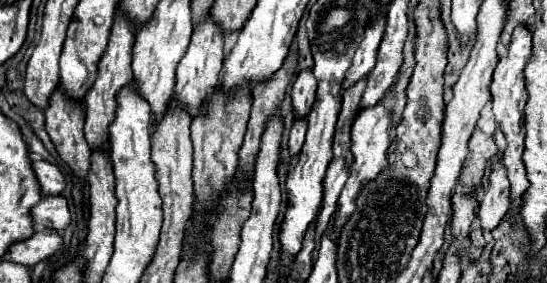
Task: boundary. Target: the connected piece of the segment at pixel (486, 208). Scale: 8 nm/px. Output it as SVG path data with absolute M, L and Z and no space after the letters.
M501 151L495 157L493 171L489 177L491 185L489 185L485 197L481 199L479 213L477 213L479 225L483 231L493 231L509 211L509 181L505 177L505 169L501 169L499 157L501 157Z

